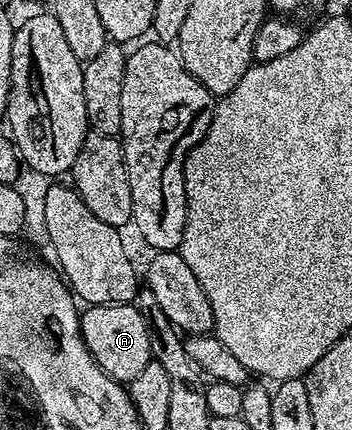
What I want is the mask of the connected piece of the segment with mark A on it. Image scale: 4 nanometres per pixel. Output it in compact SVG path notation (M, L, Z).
M133 303L96 304L87 307L81 313L80 319L82 321L82 337L92 354L92 358L113 380L128 382L132 378L136 378L136 374L140 374L140 370L144 370L144 366L148 366L148 362L152 359L150 354L150 326L146 322L141 307L135 306Z

